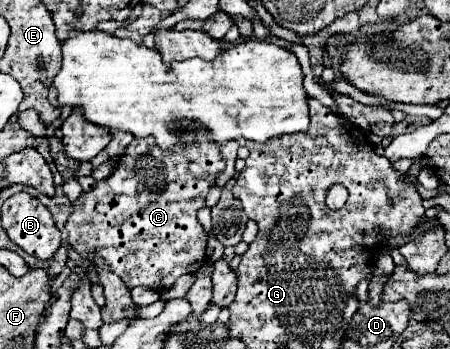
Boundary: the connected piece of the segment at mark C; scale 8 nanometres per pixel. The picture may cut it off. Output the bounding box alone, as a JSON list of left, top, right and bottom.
[67,131,225,289]

